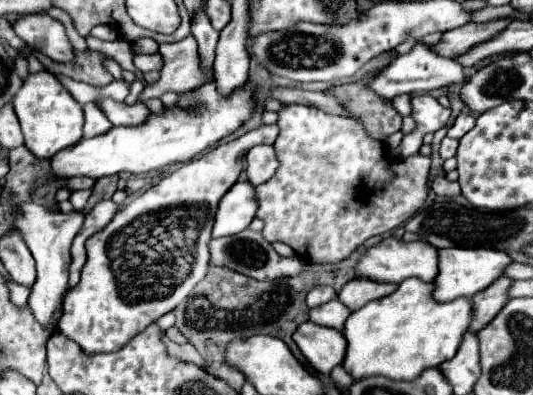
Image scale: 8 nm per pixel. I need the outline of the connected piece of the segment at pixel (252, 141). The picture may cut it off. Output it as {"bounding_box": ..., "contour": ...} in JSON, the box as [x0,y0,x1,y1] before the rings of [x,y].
{"bounding_box":[59,125,277,353],"contour":[[[261,125],[243,137],[217,145],[203,157],[191,159],[175,173],[161,179],[143,195],[125,205],[117,217],[97,235],[87,241],[87,263],[81,271],[81,281],[67,293],[63,303],[63,317],[59,319],[59,331],[77,341],[87,353],[113,353],[125,347],[137,333],[161,315],[173,311],[185,301],[193,287],[207,275],[209,269],[209,241],[217,213],[219,199],[237,183],[243,169],[243,155],[261,143],[273,145],[277,139],[277,125]]]}

